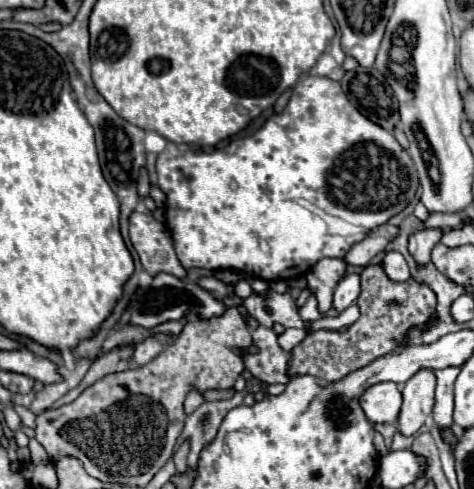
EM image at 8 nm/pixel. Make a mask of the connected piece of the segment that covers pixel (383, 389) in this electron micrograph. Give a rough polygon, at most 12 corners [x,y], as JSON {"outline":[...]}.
{"outline":[[394,382],[374,384],[360,396],[372,424],[394,424],[400,390]]}

